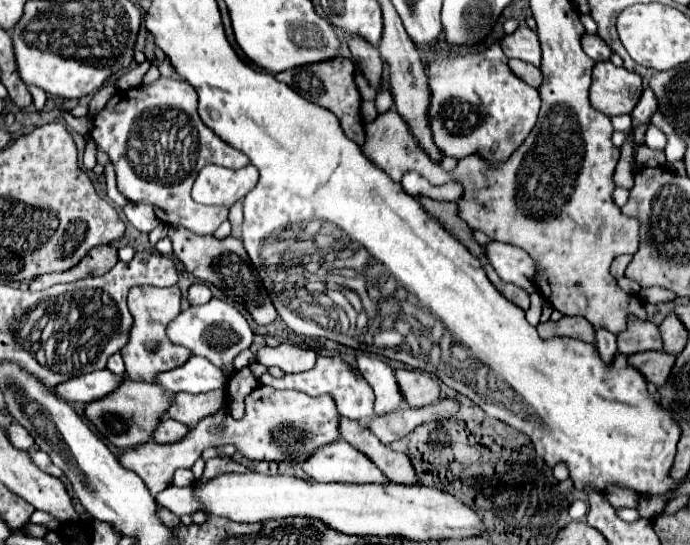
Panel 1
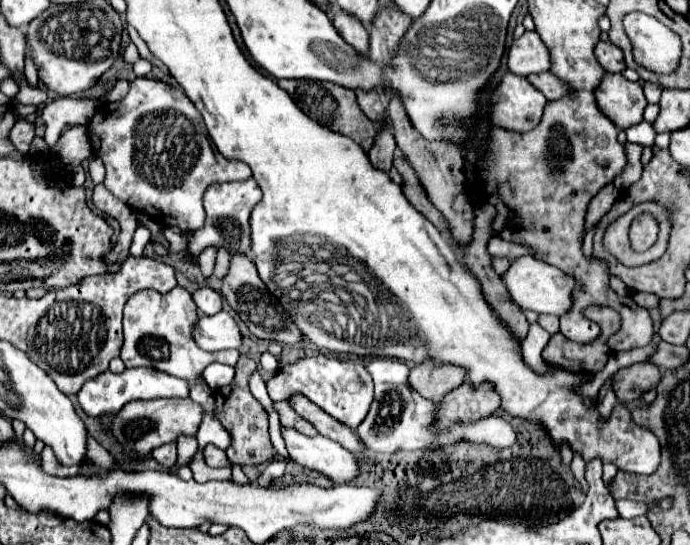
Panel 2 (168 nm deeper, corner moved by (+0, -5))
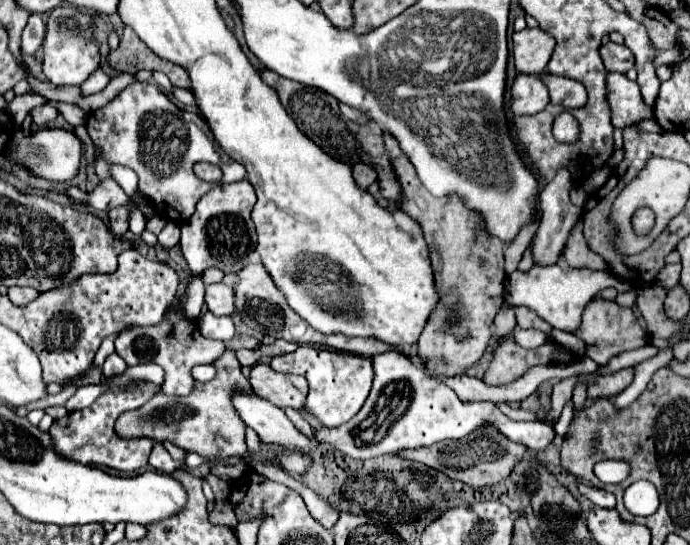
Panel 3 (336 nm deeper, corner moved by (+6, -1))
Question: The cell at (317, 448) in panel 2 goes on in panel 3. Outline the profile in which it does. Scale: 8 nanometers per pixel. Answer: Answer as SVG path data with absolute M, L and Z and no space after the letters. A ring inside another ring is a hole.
M233 394L233 406L241 420L251 426L259 438L267 444L277 442L281 446L291 446L291 448L307 448L313 440L303 436L285 416L285 412L271 404L269 400L263 400L257 394Z

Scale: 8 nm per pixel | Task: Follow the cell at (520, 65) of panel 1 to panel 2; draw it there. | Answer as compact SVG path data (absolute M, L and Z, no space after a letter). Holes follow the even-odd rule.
M541 72L541 74L529 74L525 76L537 90L543 92L547 100L557 100L567 96L571 90L567 84L563 84L559 78L555 78L551 72Z

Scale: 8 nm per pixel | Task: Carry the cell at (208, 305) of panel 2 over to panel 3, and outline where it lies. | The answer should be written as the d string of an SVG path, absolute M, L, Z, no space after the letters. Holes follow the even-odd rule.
M223 282L209 284L205 302L215 316L231 316L235 312L235 290Z

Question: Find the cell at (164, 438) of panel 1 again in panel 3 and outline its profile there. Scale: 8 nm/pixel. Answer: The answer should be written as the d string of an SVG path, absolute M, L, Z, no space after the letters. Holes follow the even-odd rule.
M157 442L157 444L153 446L151 456L149 456L149 464L151 464L157 472L161 472L161 474L171 474L175 468L179 468L185 464L185 458L173 460L173 458L169 456L169 452L165 450L165 446L163 446L161 442Z

